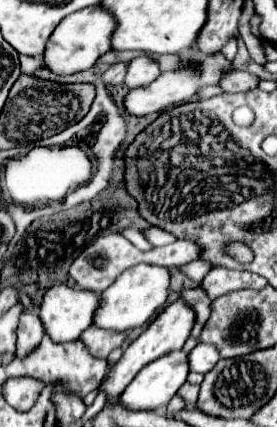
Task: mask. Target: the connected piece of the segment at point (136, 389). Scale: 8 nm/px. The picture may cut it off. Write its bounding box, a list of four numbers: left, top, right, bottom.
[120,351,188,411]

